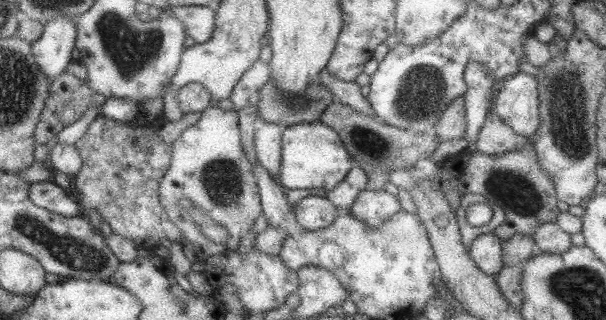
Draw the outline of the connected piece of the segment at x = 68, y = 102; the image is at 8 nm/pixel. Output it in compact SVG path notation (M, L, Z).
M67 72L52 81L45 106L33 130L33 146L55 137L63 127L73 124L89 109L89 105L93 104L93 92L85 84Z

